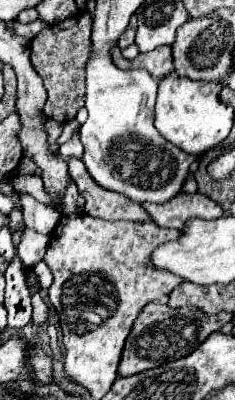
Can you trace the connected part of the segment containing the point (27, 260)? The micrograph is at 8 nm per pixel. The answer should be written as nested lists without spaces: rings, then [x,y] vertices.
[[[25,229],[21,243],[17,247],[17,255],[19,255],[21,263],[27,269],[31,269],[35,263],[39,263],[43,259],[47,247],[49,247],[49,235],[41,235],[33,229]]]

